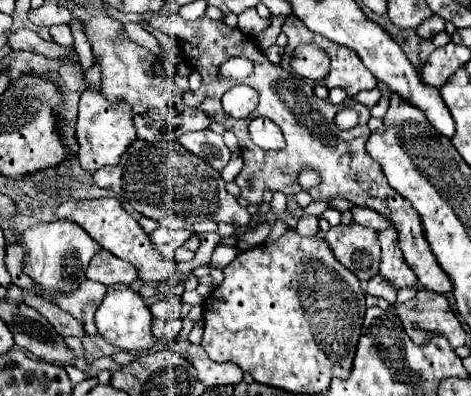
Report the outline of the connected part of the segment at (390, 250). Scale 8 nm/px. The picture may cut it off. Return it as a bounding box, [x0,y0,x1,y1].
[378,229,420,289]

